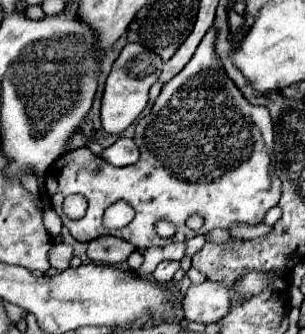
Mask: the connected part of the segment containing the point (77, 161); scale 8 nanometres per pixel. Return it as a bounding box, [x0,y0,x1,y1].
[45,25,279,249]

